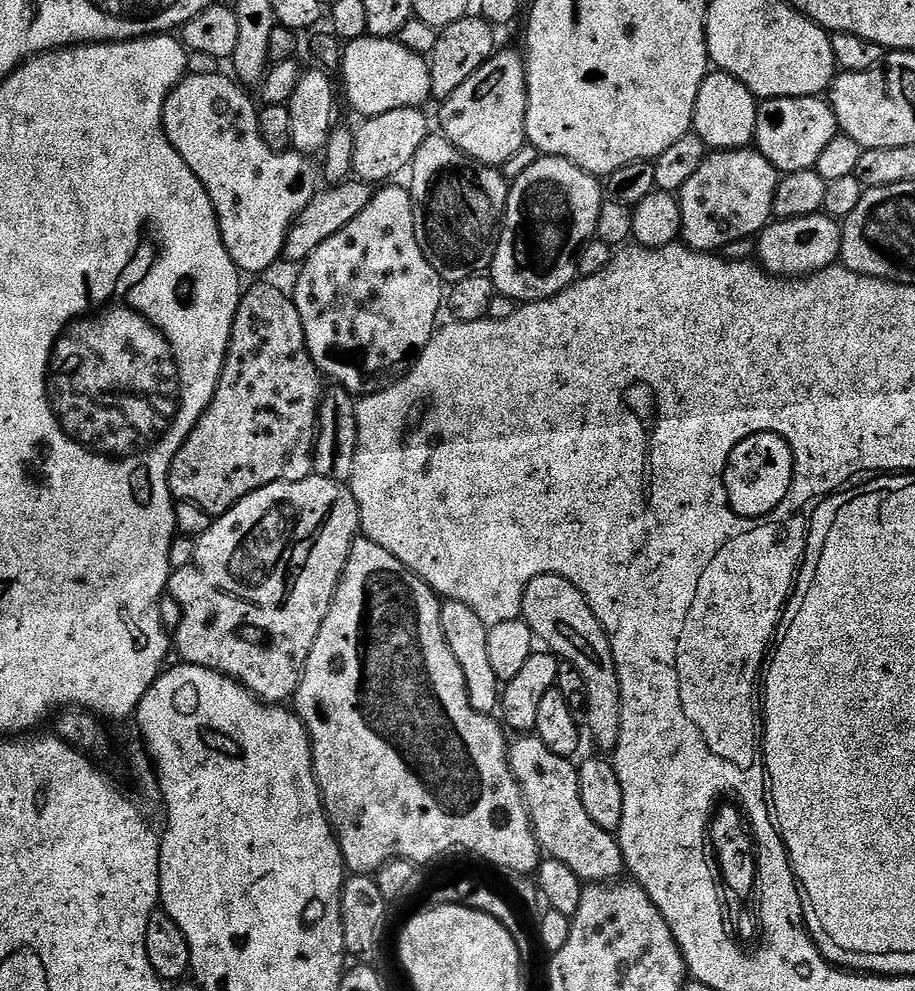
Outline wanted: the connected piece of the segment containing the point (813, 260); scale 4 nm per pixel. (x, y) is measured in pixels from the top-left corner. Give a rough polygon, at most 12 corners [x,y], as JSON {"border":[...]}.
{"border":[[823,211],[769,223],[755,241],[769,276],[799,278],[840,258]]}

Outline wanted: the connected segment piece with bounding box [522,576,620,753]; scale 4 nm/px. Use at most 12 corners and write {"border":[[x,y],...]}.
{"border":[[566,578],[524,588],[533,637],[574,665],[588,728],[611,753],[620,685],[608,636]]}

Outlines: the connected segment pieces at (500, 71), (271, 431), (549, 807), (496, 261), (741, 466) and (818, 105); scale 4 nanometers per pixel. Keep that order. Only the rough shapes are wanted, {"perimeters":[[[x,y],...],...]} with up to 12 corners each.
{"perimeters":[[[497,51],[440,107],[479,164],[526,147],[519,51]],[[287,291],[240,297],[168,468],[213,518],[313,475],[322,373]],[[535,734],[507,749],[536,843],[589,885],[625,875],[580,774]],[[541,155],[511,181],[490,275],[515,302],[577,279],[606,199]],[[756,432],[724,471],[728,505],[771,516],[790,490],[792,448]],[[819,96],[756,109],[754,147],[781,174],[815,169],[837,134]]]}

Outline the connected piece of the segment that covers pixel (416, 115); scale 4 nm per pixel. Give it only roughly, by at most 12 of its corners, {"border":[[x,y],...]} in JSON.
{"border":[[420,108],[367,117],[350,140],[351,175],[380,186],[430,134]]}

